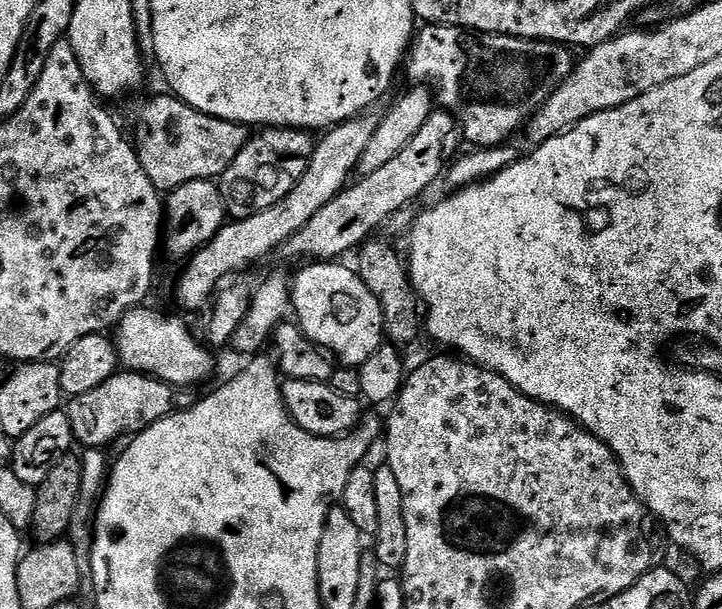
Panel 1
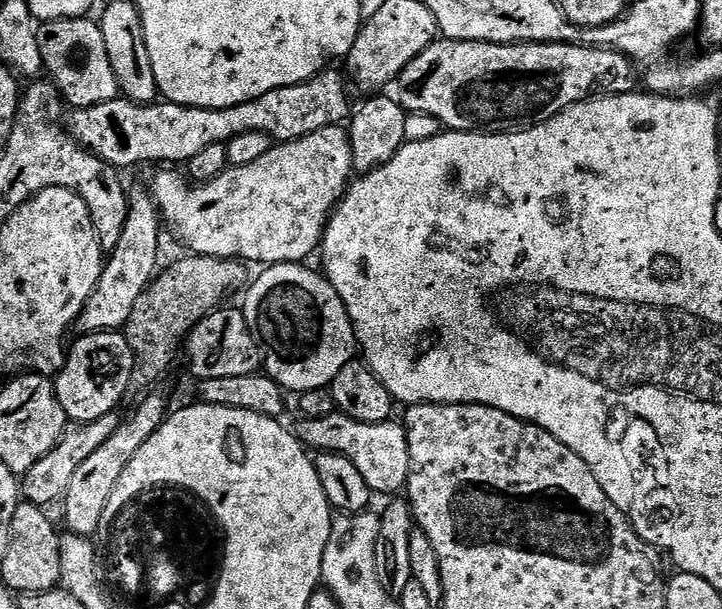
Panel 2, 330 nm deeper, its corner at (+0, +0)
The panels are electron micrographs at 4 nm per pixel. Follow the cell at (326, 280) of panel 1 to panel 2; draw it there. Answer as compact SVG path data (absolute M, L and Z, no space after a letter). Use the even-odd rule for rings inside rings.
M301 262L299 264L273 264L265 267L263 271L261 271L264 273L262 273L257 280L255 277L255 279L247 285L246 293L248 292L248 297L245 298L244 304L242 303L242 311L246 322L252 328L252 331L256 333L264 351L262 356L263 371L271 376L272 379L277 380L280 387L289 393L316 392L319 388L327 389L334 382L334 378L338 378L338 374L342 371L342 366L346 366L350 363L358 352L356 331L352 329L352 320L348 317L348 308L342 302L338 290L334 290L334 286L328 280L327 275L321 274L319 271L316 273L314 269L307 268L308 266L307 263Z

